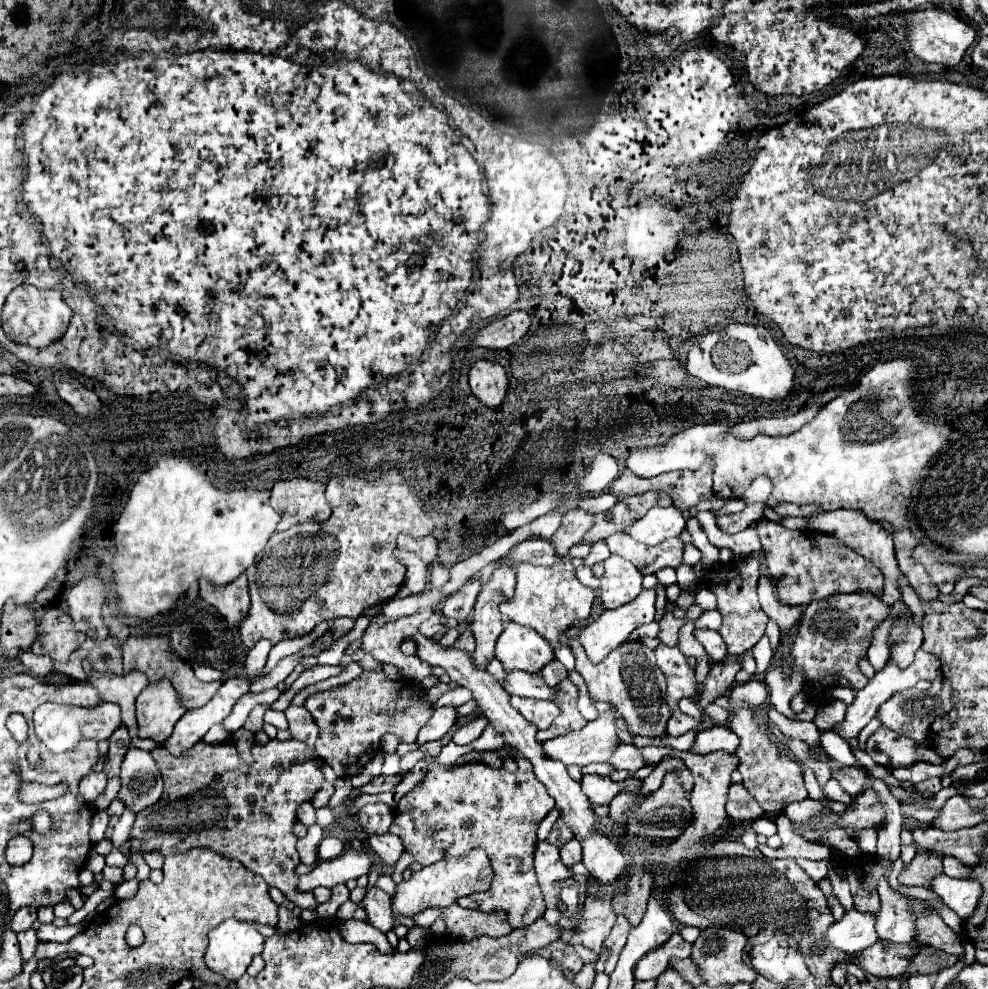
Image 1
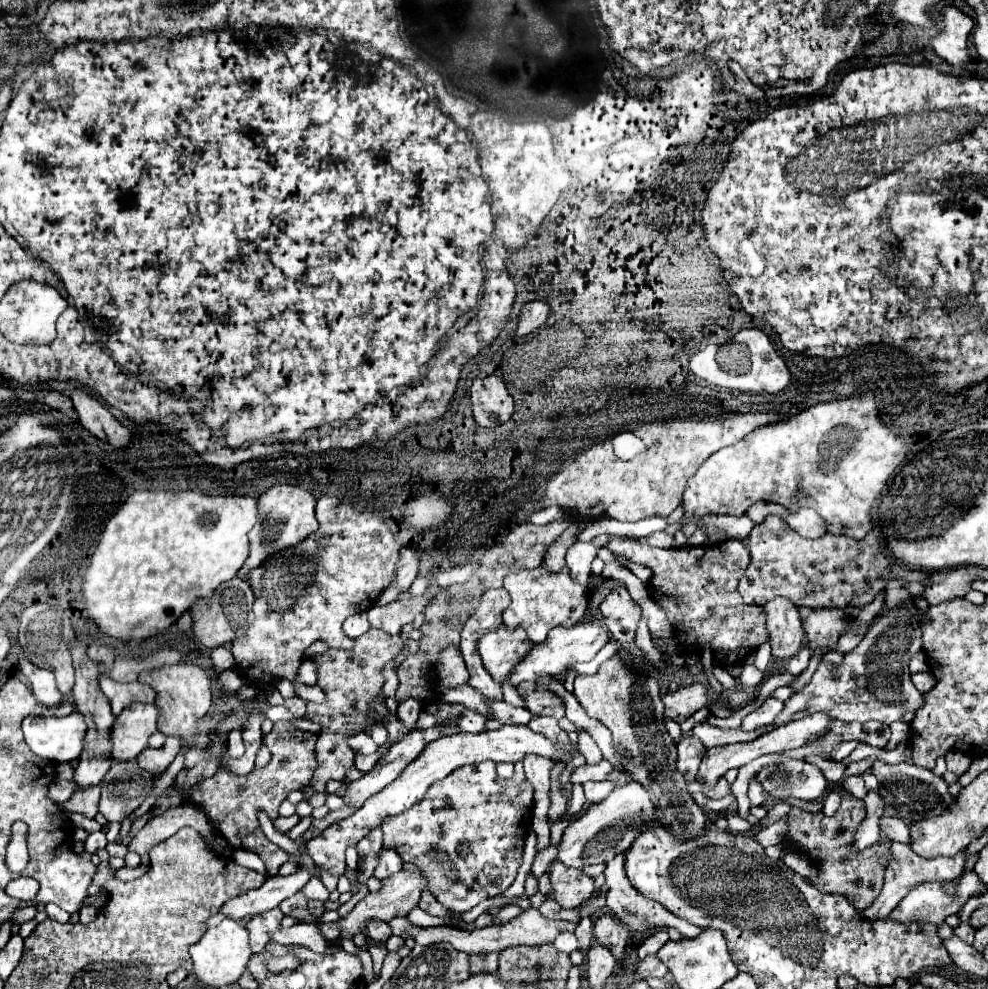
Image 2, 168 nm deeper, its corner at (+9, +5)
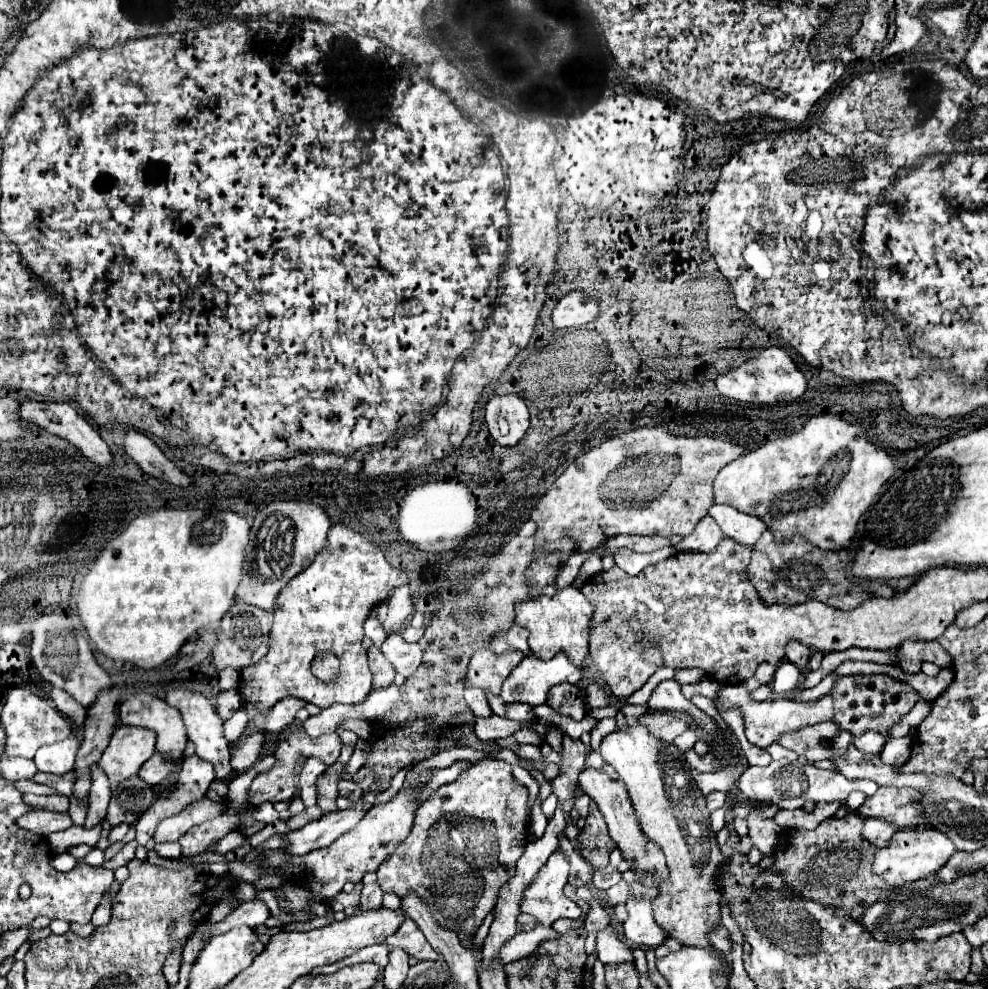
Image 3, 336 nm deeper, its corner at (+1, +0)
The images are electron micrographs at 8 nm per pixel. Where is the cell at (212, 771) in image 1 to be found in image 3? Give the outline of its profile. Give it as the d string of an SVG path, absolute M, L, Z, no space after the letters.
M294 730L290 732L288 736L284 736L278 746L276 746L276 766L270 770L270 772L264 772L264 774L258 774L252 782L252 786L248 788L248 802L252 806L260 806L262 802L282 802L282 800L292 800L298 792L298 786L296 786L296 774L300 770L300 766L304 764L304 760L308 758L316 758L316 760L322 760L326 766L334 764L340 756L340 750L342 750L342 740L338 738L336 732L332 734L322 734L318 738L310 738L304 730Z

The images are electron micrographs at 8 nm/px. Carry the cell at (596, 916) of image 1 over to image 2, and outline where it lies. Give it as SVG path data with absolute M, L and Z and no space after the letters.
M526 909L522 915L518 915L516 919L512 919L508 923L504 923L504 925L490 925L490 927L474 929L472 933L470 931L464 931L464 929L458 929L458 927L448 927L448 925L422 928L412 925L406 917L392 919L388 925L392 927L392 933L398 935L398 937L402 937L402 939L414 939L420 945L434 945L434 943L446 941L446 943L450 943L458 951L476 953L476 955L482 955L482 953L498 953L502 949L514 947L514 945L544 945L544 943L552 943L554 937L560 931L574 931L574 927L576 927L574 923L558 925L558 921L544 917L538 909Z

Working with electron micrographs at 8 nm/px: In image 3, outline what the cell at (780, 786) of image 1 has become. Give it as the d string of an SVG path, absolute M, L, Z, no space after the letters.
M752 814L746 818L748 828L750 828L750 838L752 844L762 852L762 854L772 854L774 848L778 846L778 836L782 828L772 820L772 818L762 818L758 814Z

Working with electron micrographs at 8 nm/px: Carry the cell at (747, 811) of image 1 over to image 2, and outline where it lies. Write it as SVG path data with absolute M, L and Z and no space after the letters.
M722 777L714 787L709 787L706 795L712 799L721 799L725 797L728 791L730 791L730 785L728 785L728 781L726 781L726 778Z

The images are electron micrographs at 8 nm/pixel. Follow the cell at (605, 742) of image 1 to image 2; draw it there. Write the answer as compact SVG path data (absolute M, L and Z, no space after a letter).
M504 725L498 731L486 731L480 735L472 735L472 733L458 733L452 737L444 737L444 739L436 739L430 745L424 747L422 755L418 755L408 767L406 771L402 771L402 775L390 783L390 787L384 787L378 795L370 797L362 809L358 809L354 815L342 819L340 823L334 823L330 827L326 827L318 837L310 839L306 843L306 849L313 859L315 865L320 869L320 879L322 883L326 883L328 891L334 891L337 888L338 879L346 870L346 849L350 845L356 845L362 837L366 837L374 827L380 827L382 821L386 817L398 815L406 809L410 809L412 805L420 803L424 799L424 793L428 791L428 787L438 781L444 779L446 775L450 775L454 769L462 767L462 765L470 765L470 763L482 763L482 761L508 761L508 763L518 763L522 761L526 755L536 753L548 759L570 759L574 745L562 745L562 743L554 743L550 739L546 739L544 735L538 735L534 731L530 731L530 727L526 725Z

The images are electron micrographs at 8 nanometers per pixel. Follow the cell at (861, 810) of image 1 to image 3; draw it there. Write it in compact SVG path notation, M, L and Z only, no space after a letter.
M848 812L842 820L838 818L828 818L824 822L818 824L816 830L808 832L806 828L790 828L784 830L780 834L778 840L778 848L774 850L774 868L778 872L784 874L784 880L790 888L794 888L796 894L812 898L814 902L822 904L822 906L838 906L838 908L846 908L854 918L860 918L872 904L886 900L890 896L890 884L884 882L878 874L874 874L872 870L872 862L874 862L874 854L876 854L876 846L870 844L868 840L862 838L862 828L864 828L864 820L858 812Z

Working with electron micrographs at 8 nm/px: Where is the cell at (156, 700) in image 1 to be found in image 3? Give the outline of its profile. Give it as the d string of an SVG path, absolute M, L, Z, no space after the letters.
M124 724L116 728L108 748L98 760L98 766L110 778L112 788L140 770L140 766L154 754L154 744L156 734L150 728Z

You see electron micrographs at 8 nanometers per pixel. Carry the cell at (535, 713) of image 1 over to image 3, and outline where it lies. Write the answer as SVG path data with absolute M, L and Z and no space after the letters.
M558 684L548 692L548 706L552 706L558 714L570 716L574 720L582 720L586 716L586 704L582 696L582 686L576 684Z

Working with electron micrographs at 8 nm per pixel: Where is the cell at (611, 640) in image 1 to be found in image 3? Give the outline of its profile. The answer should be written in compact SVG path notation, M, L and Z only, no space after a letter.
M558 652L554 654L550 660L542 660L534 654L528 654L512 672L510 676L506 678L504 686L502 686L502 692L500 692L500 698L506 700L506 702L526 702L530 706L538 706L538 704L544 704L546 702L546 692L556 686L556 684L562 684L562 682L570 682L570 684L576 684L580 682L584 674L584 666L578 666L574 664L566 652Z

